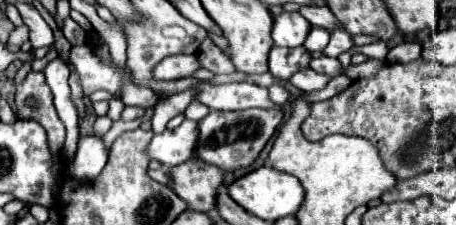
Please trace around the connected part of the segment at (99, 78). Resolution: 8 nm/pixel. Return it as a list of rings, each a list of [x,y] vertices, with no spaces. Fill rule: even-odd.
[[[82,44],[72,48],[70,60],[80,74],[80,84],[84,94],[90,96],[96,90],[106,90],[110,94],[120,94],[122,90],[122,76],[120,68],[106,66],[94,52],[92,44]]]

